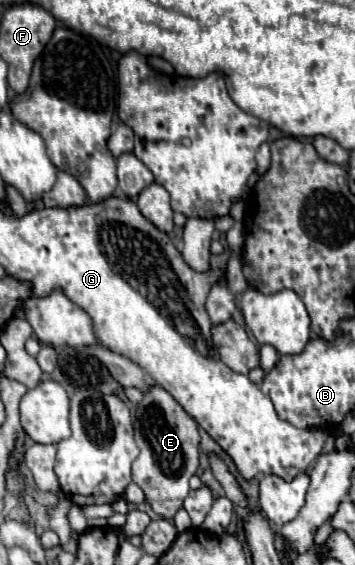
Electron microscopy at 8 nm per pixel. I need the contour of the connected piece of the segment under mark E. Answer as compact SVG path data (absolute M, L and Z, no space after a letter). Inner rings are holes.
M150 385L136 407L134 437L140 455L132 465L132 481L144 491L146 501L162 519L174 519L186 495L190 493L190 477L200 467L200 433L196 421L182 409L178 401L160 385Z

